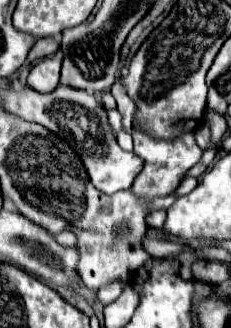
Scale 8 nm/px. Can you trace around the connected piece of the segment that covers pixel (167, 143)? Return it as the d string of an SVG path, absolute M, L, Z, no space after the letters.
M133 127L131 135L133 135L133 143L135 143L133 151L143 159L143 171L137 175L137 179L131 187L137 197L153 199L153 197L163 197L163 195L173 193L179 187L179 183L183 181L185 173L195 163L199 163L201 155L203 155L203 149L197 145L193 131L185 131L175 139L159 139L157 141L155 137L147 135L147 131Z

